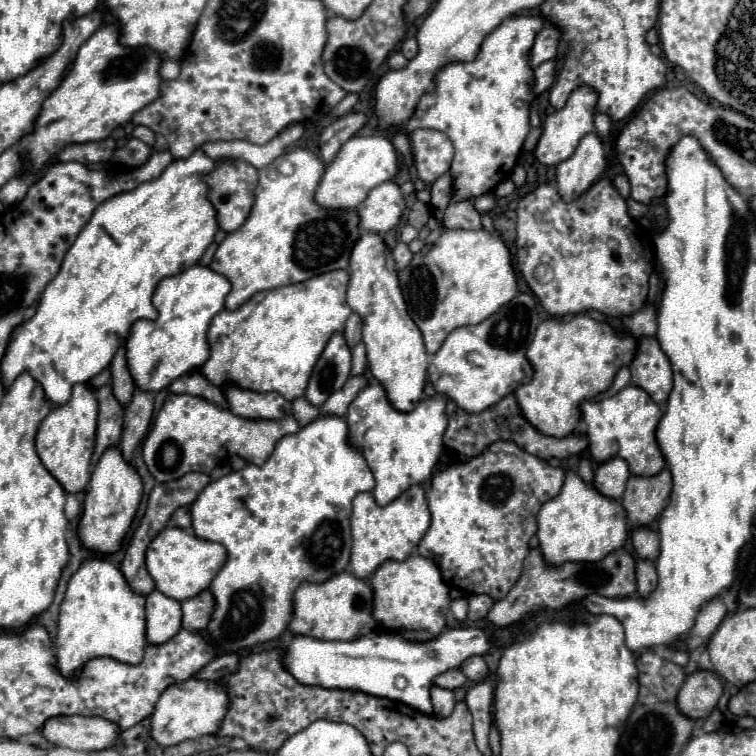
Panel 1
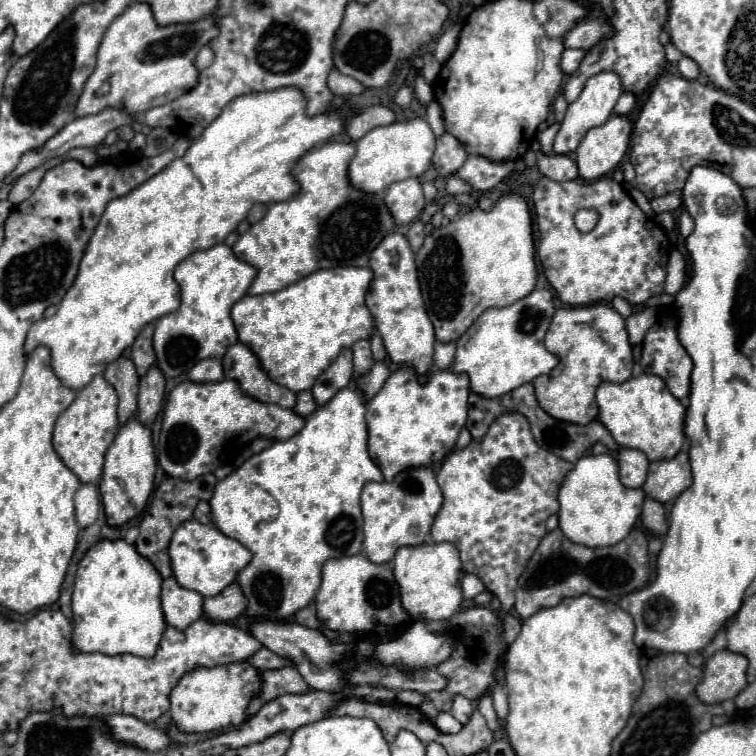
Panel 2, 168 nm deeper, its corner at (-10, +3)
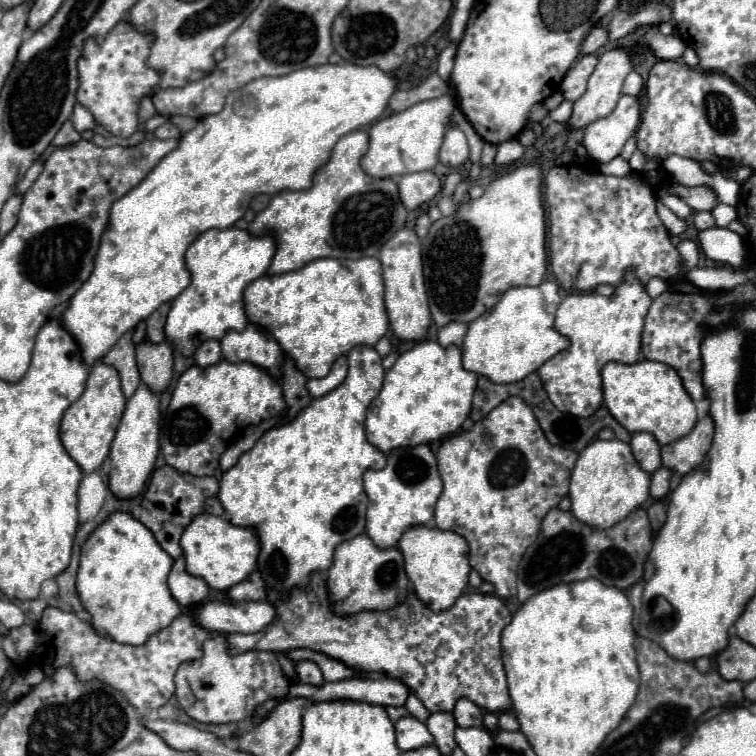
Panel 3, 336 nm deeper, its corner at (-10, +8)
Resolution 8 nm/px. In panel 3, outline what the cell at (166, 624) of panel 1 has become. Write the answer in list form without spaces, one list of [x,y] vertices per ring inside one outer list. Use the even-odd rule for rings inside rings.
[[[178,558],[172,566],[172,572],[168,576],[168,588],[174,596],[174,600],[182,608],[196,608],[200,606],[208,596],[208,584],[202,578],[190,576],[184,568],[184,558]]]

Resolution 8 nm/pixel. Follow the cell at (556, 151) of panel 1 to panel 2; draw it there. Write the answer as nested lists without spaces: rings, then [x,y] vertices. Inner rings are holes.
[[[602,71],[594,77],[590,77],[586,81],[586,87],[582,89],[580,97],[568,105],[568,111],[564,115],[564,121],[560,125],[560,131],[554,139],[554,153],[558,155],[570,155],[576,151],[580,139],[592,129],[592,127],[598,127],[598,125],[604,125],[608,121],[608,117],[612,115],[614,111],[614,105],[618,101],[618,97],[622,95],[622,79],[618,77],[618,73],[614,71]]]

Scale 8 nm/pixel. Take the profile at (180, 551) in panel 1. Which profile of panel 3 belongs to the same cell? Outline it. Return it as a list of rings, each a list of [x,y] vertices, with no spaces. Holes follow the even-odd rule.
[[[198,514],[184,530],[180,546],[186,558],[186,572],[204,578],[210,588],[228,590],[230,586],[242,582],[254,568],[260,552],[258,538],[252,528],[232,526],[226,518],[212,514]]]

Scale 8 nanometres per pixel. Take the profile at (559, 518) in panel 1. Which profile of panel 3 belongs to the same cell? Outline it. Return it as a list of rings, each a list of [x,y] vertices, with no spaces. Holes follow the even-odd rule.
[[[594,440],[588,444],[572,470],[570,476],[570,512],[576,520],[582,524],[590,524],[594,530],[612,528],[618,524],[618,520],[624,520],[634,512],[634,508],[640,508],[648,500],[648,488],[650,488],[650,474],[642,472],[630,452],[630,446],[620,440]]]

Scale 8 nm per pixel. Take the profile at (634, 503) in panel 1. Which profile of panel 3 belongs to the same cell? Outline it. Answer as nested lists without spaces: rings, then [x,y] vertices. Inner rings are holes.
[[[706,416],[694,426],[690,434],[676,440],[674,444],[662,446],[662,452],[660,452],[662,466],[674,472],[674,476],[678,478],[686,476],[696,466],[700,466],[702,460],[706,458],[710,444],[712,444],[712,434],[714,434],[714,424],[710,416]]]

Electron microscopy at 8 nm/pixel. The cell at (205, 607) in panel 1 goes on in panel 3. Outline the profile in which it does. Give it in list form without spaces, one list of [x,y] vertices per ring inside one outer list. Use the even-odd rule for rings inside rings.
[[[252,572],[246,580],[242,580],[240,584],[232,586],[226,590],[226,596],[234,602],[250,602],[250,600],[264,600],[266,592],[264,592],[264,584],[258,572]]]

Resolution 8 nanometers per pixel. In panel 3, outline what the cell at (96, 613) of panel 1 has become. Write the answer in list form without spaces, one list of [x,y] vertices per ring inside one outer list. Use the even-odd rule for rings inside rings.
[[[116,512],[106,522],[102,522],[82,546],[80,568],[76,576],[76,592],[84,610],[90,614],[90,624],[96,634],[110,636],[118,644],[142,646],[152,634],[166,628],[182,612],[166,584],[172,564],[174,560],[170,560],[170,556],[162,552],[162,548],[158,548],[158,542],[154,540],[152,532],[144,524],[134,520],[130,514]]]

